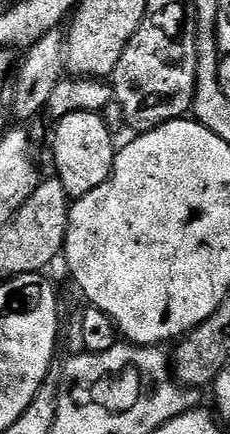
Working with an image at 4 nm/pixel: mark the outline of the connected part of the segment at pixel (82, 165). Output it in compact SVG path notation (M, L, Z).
M76 111L63 116L53 126L53 162L57 165L55 174L70 199L79 199L87 192L99 188L99 184L106 182L113 171L115 145L103 118L100 113Z

